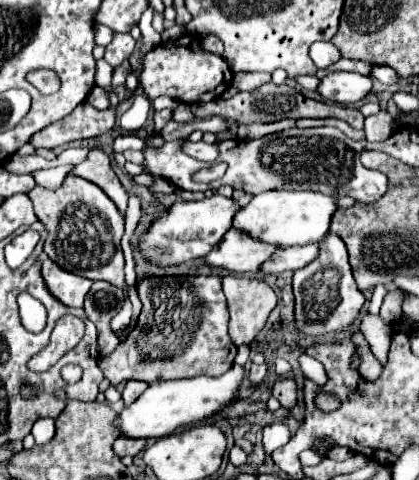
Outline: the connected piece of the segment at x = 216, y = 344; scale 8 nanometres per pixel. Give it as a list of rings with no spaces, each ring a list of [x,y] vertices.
[[[219,275],[141,277],[137,281],[137,295],[143,309],[135,329],[111,355],[99,359],[101,371],[111,385],[119,385],[129,379],[155,383],[197,375],[221,375],[229,371],[237,355],[237,347],[227,335],[229,313]]]

